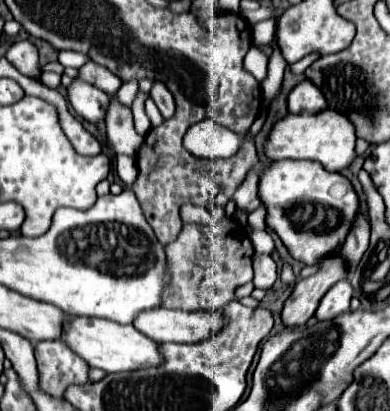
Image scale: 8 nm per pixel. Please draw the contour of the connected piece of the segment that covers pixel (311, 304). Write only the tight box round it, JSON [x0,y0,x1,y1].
[281,253,349,327]

